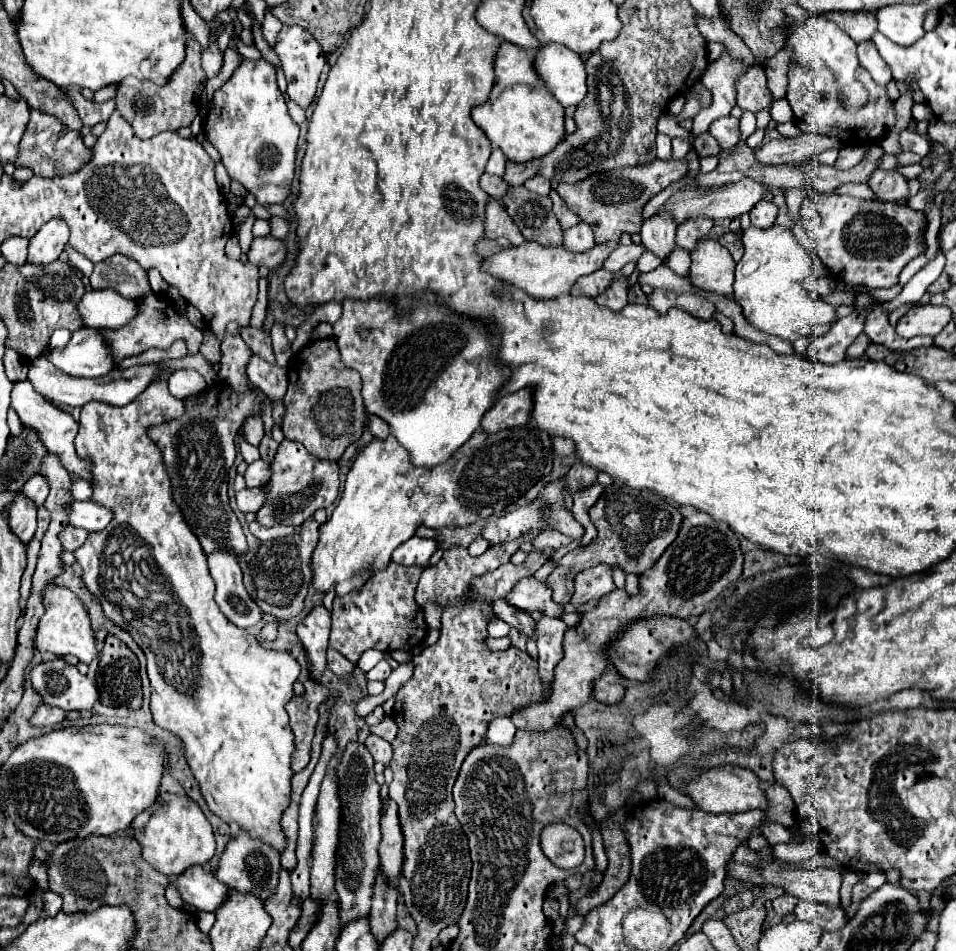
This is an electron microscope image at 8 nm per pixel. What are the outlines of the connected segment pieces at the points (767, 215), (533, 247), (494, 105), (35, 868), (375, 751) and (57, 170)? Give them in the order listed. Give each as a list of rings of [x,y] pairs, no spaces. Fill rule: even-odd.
[[[761,200],[759,204],[755,204],[755,208],[749,212],[751,216],[751,224],[757,228],[771,228],[775,224],[779,208],[773,202]]]
[[[523,242],[521,246],[515,246],[515,248],[503,250],[501,254],[491,256],[491,258],[485,258],[483,268],[489,274],[493,274],[505,282],[519,286],[533,298],[549,300],[549,298],[559,298],[563,294],[569,294],[571,286],[575,284],[575,280],[579,276],[591,274],[591,272],[603,268],[603,262],[607,260],[607,256],[617,248],[619,248],[619,242],[605,242],[605,244],[593,246],[591,250],[575,254],[563,246],[539,246],[537,242]]]
[[[503,40],[495,54],[493,66],[497,82],[487,102],[473,108],[473,122],[483,132],[487,130],[485,136],[491,140],[491,144],[499,146],[509,160],[527,162],[533,158],[543,158],[563,140],[563,106],[541,84],[541,79],[533,70],[533,60],[525,54],[523,48]],[[555,104],[559,106],[559,110],[555,110]]]
[[[35,860],[35,862],[31,862],[31,878],[37,882],[37,886],[41,886],[43,890],[47,890],[49,886],[47,886],[47,868],[39,862],[39,860]]]
[[[371,734],[371,736],[365,740],[365,746],[367,746],[369,752],[373,754],[375,762],[379,762],[379,764],[383,764],[383,766],[389,766],[389,764],[391,764],[393,750],[391,750],[391,744],[389,744],[387,740],[383,740],[381,736]]]
[[[31,110],[31,118],[27,124],[27,130],[23,132],[23,142],[19,144],[19,158],[15,162],[17,168],[31,168],[35,176],[41,178],[55,178],[55,176],[67,176],[75,170],[81,170],[83,164],[91,160],[93,150],[83,144],[83,138],[79,132],[69,130],[63,126],[55,116],[43,114],[39,110]]]

